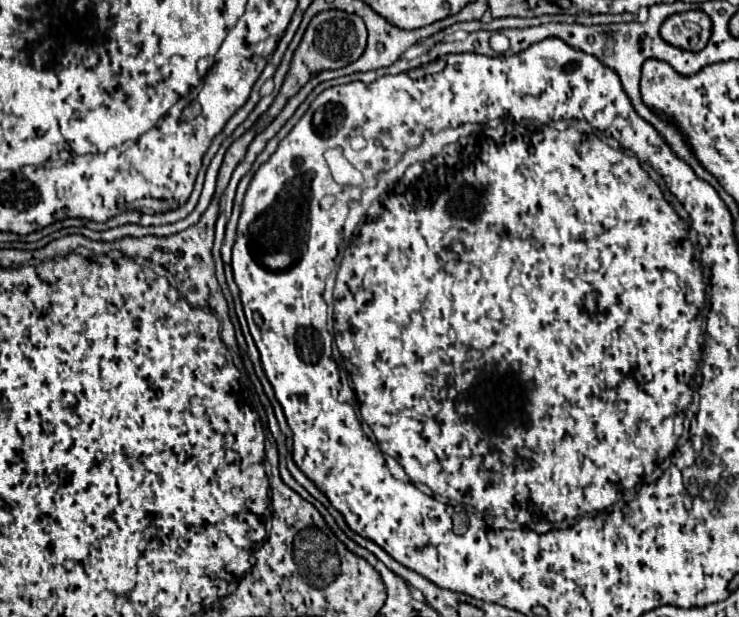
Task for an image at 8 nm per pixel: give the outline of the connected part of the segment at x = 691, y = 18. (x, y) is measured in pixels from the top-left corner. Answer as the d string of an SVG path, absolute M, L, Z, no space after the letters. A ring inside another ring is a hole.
M700 10L674 14L660 28L660 34L668 44L688 52L700 52L708 44L710 32L712 22Z

